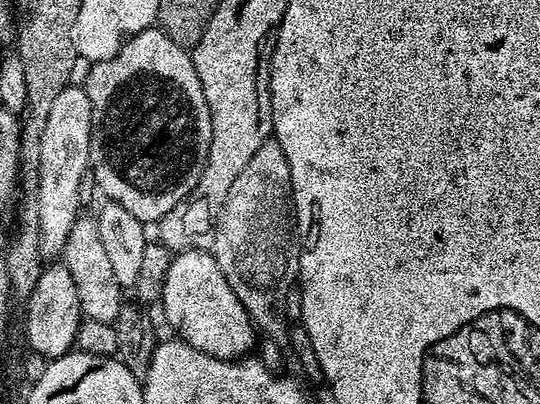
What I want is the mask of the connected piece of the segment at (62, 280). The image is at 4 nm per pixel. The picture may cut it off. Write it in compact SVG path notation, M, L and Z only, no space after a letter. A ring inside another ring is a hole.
M62 261L52 263L41 270L38 285L26 300L28 312L24 315L24 335L28 338L29 348L40 354L47 361L68 354L76 346L78 329L82 322L78 305L78 289L74 289L74 277L70 277L70 269Z

